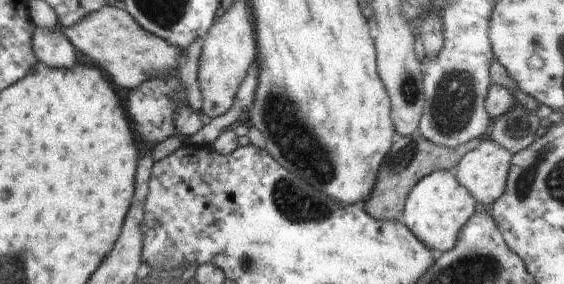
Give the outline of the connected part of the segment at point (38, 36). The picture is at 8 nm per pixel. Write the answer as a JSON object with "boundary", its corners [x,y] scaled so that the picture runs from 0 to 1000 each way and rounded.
{"boundary":[[[62,95],[57,123],[59,187],[67,222],[119,243],[135,225],[133,162],[108,95]]]}

